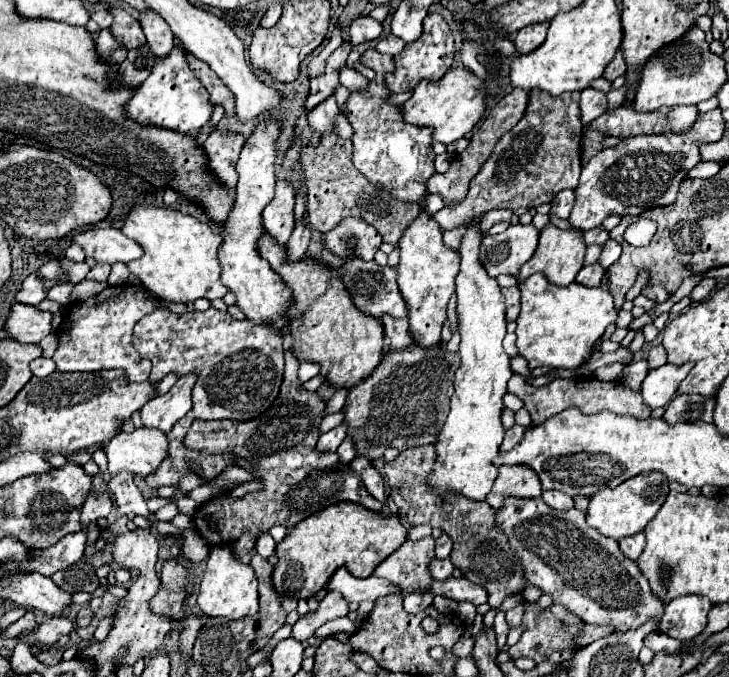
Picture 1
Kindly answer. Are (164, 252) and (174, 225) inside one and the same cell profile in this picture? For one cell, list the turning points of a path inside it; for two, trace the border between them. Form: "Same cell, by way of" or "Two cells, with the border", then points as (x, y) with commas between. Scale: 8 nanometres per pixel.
Same cell, by way of (174, 239)

